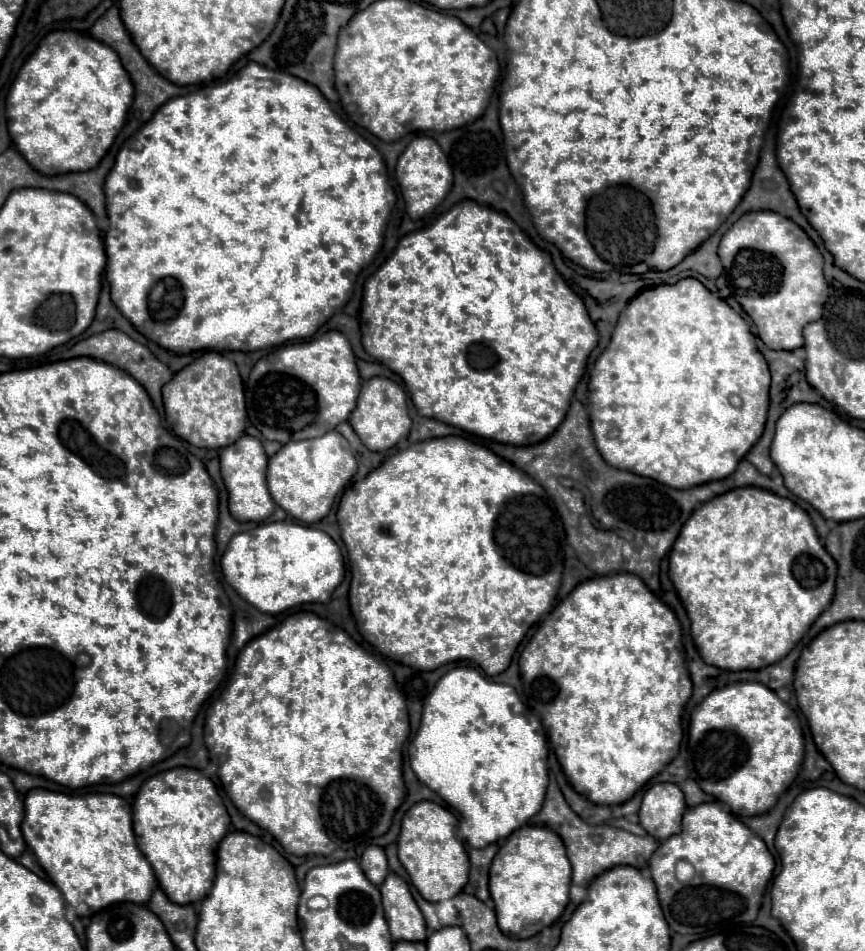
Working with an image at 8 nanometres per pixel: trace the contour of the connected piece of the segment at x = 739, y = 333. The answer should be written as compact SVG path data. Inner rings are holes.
M685 278L677 284L661 284L655 288L647 288L641 294L637 294L621 312L617 326L613 330L609 346L601 352L597 358L591 380L589 380L589 418L591 418L591 430L595 436L597 450L601 452L603 460L619 470L627 470L645 478L653 478L657 482L663 482L671 488L691 488L699 486L711 480L723 480L727 478L741 458L749 452L749 448L761 438L765 418L767 418L767 406L769 406L769 368L763 358L763 354L757 350L755 336L749 328L749 324L721 298L711 294L699 280Z

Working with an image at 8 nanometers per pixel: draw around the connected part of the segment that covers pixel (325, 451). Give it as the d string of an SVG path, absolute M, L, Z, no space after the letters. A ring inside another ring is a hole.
M331 430L319 438L287 442L275 456L271 456L267 466L267 486L271 498L285 512L301 522L313 524L329 514L337 494L347 486L355 472L357 460L349 448L349 442L337 430Z

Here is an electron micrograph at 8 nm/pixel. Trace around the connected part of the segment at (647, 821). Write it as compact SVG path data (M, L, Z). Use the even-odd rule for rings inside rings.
M653 784L643 796L639 822L647 830L647 834L657 840L665 840L673 834L679 834L683 812L685 800L677 784Z

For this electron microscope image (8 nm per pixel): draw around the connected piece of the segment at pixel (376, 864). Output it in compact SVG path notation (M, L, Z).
M367 846L365 852L363 852L361 858L359 858L359 864L361 864L365 876L367 876L375 886L381 886L381 884L383 884L383 878L389 874L387 858L385 858L385 852L383 852L381 846Z

